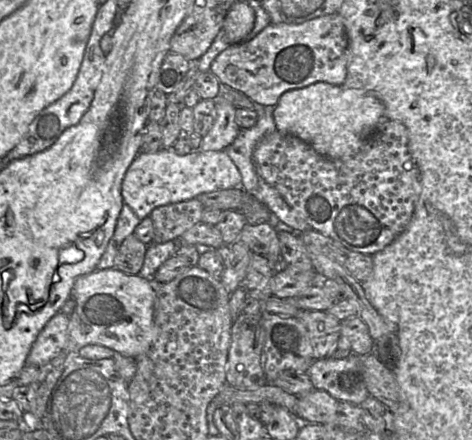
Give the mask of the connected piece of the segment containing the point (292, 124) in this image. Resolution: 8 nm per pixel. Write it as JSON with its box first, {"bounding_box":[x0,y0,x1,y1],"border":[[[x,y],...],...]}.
{"bounding_box":[273,82,385,160],"border":[[[316,82],[284,92],[275,106],[273,117],[282,134],[296,136],[326,158],[346,160],[361,150],[385,119],[385,107],[376,96],[366,91]]]}

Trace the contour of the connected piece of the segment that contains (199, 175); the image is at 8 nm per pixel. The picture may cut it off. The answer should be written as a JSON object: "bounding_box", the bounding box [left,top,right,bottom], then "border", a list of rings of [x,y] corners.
{"bounding_box":[122,148,242,220],"border":[[[162,148],[157,152],[138,154],[125,174],[122,197],[143,220],[157,207],[191,200],[203,193],[240,187],[242,176],[224,150],[193,150],[179,155],[172,148]]]}

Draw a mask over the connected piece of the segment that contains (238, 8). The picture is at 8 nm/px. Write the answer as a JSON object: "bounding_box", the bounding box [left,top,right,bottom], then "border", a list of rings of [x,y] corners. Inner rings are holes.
{"bounding_box":[223,1,255,44],"border":[[[237,1],[229,10],[223,25],[231,44],[243,42],[255,23],[253,3]]]}

